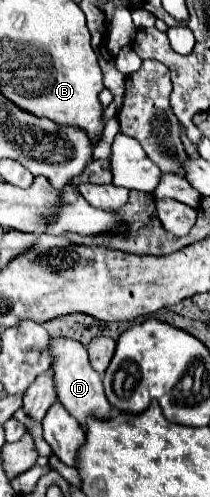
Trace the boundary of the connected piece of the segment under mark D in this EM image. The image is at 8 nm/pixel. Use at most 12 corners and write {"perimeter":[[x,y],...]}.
{"perimeter":[[51,338],[59,402],[81,426],[109,418],[101,374],[73,338]]}

